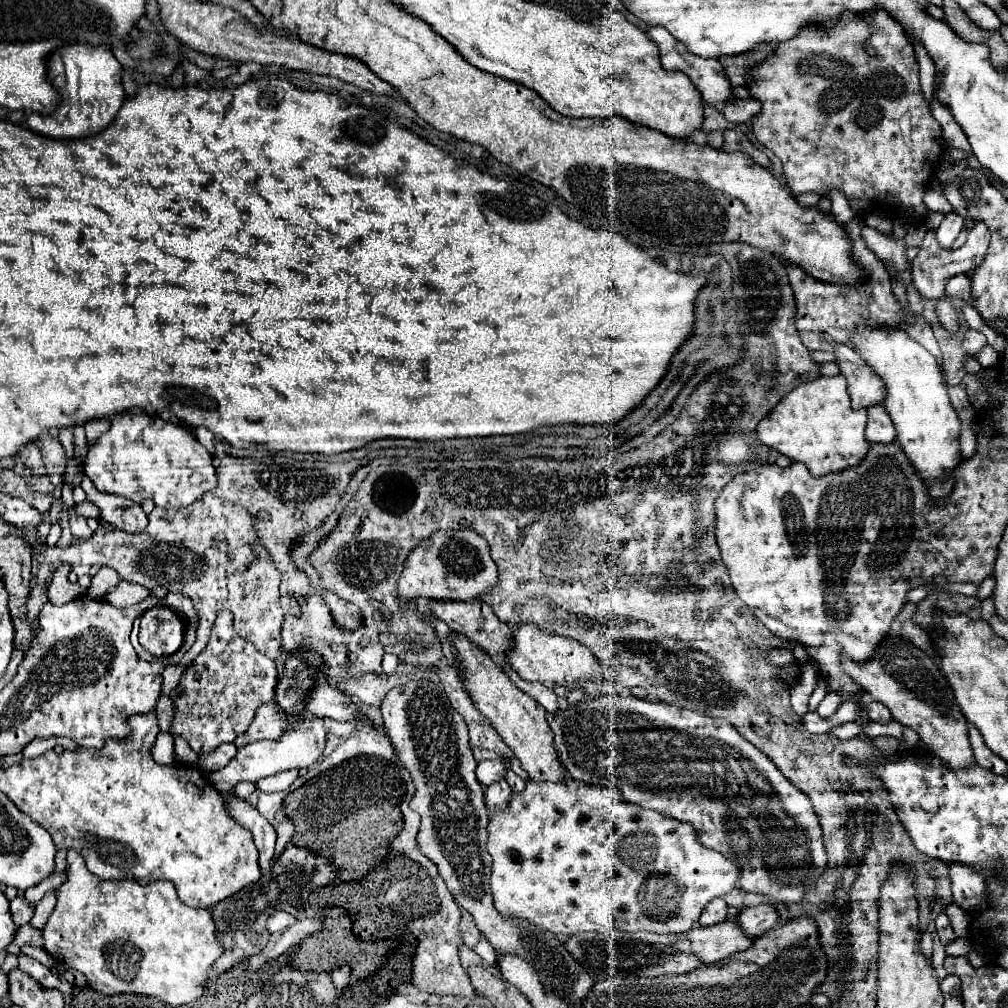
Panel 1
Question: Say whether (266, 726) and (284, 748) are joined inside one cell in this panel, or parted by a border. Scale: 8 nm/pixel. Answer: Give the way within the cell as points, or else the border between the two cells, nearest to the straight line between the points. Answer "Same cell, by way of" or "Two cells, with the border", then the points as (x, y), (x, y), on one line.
Two cells, with the border (238, 748), (255, 741), (282, 738), (283, 733), (290, 726), (294, 726), (298, 722)

